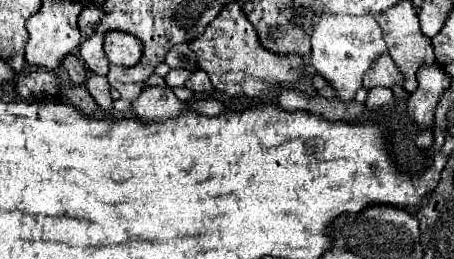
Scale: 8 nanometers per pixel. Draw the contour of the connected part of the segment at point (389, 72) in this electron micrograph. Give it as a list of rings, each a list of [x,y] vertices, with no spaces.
[[[387,53],[385,56],[381,56],[379,62],[375,62],[375,66],[365,74],[363,82],[365,82],[365,88],[375,88],[375,86],[393,88],[397,84],[399,86],[403,84],[403,74]]]

